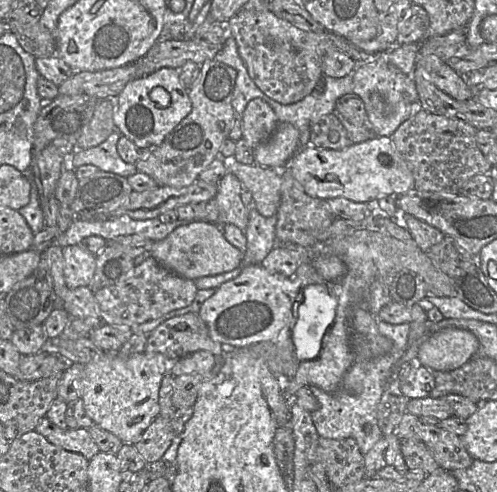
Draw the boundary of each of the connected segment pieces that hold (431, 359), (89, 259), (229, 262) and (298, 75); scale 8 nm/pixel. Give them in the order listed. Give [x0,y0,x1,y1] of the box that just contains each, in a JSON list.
[[417,328,479,371],[63,245,96,289],[149,221,244,281],[226,6,349,105]]

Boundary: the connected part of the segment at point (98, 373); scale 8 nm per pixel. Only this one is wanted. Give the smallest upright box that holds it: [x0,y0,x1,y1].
[79,352,171,444]

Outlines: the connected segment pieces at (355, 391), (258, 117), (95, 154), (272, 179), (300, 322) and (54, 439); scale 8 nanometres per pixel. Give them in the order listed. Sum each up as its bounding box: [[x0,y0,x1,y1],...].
[[310,320,410,456],[239,98,278,149],[65,129,137,177],[223,157,282,217],[291,284,338,361],[34,416,100,460]]

